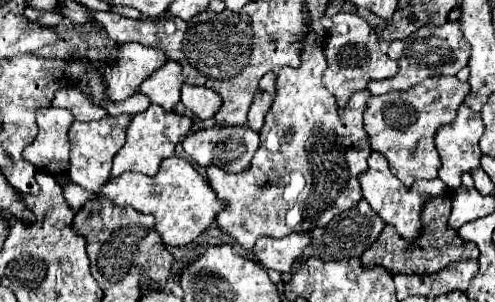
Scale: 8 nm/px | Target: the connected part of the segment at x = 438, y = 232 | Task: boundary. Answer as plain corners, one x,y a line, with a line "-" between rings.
447,190
443,196
431,196
425,200
425,204
421,208
421,224
423,224
421,234
411,244
407,244
397,234
397,230
393,230
393,226
385,226
383,232
379,234
377,242
373,242
373,246
369,250
365,250
365,254
361,256
361,262
365,266
381,264
391,274
435,274
435,272
443,270
445,266
449,266
449,262
479,258
477,246
471,242
463,242
461,238
457,238
455,230
451,230
447,226
447,218
449,218
449,210
451,210
449,194
453,194
453,190

